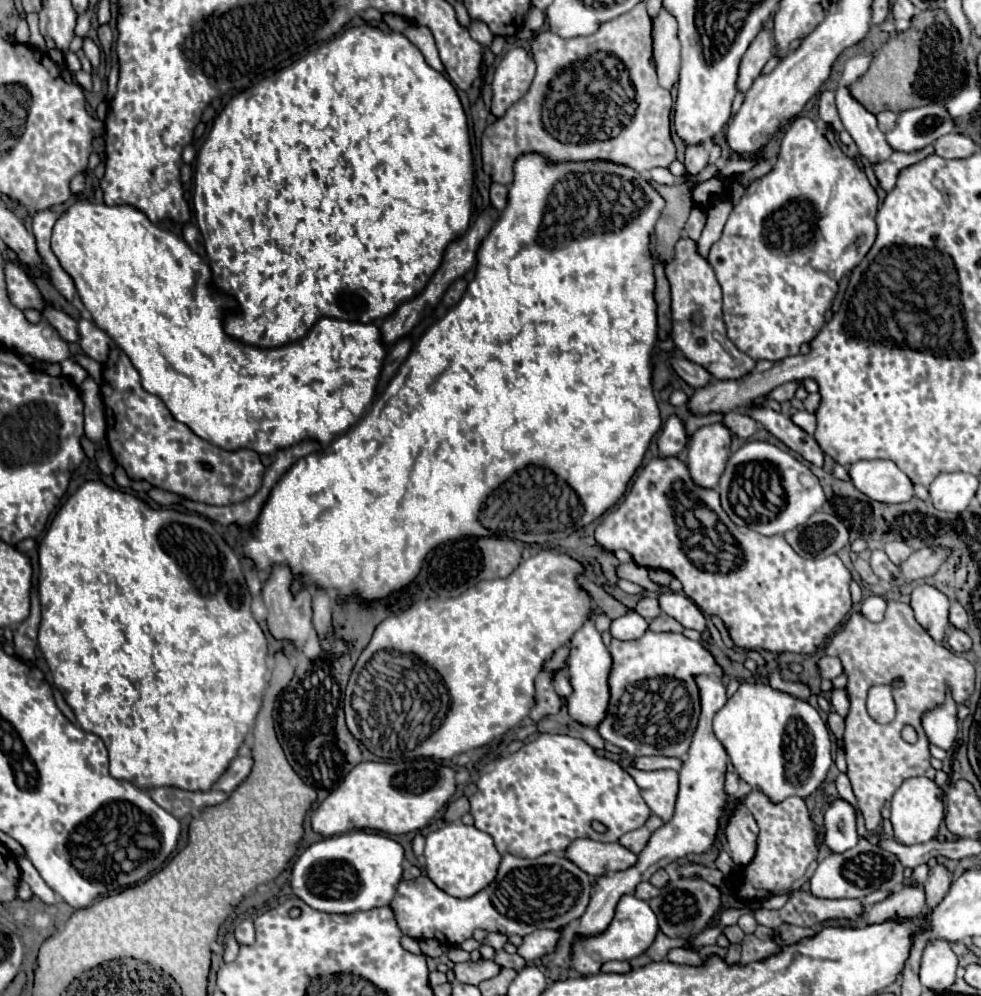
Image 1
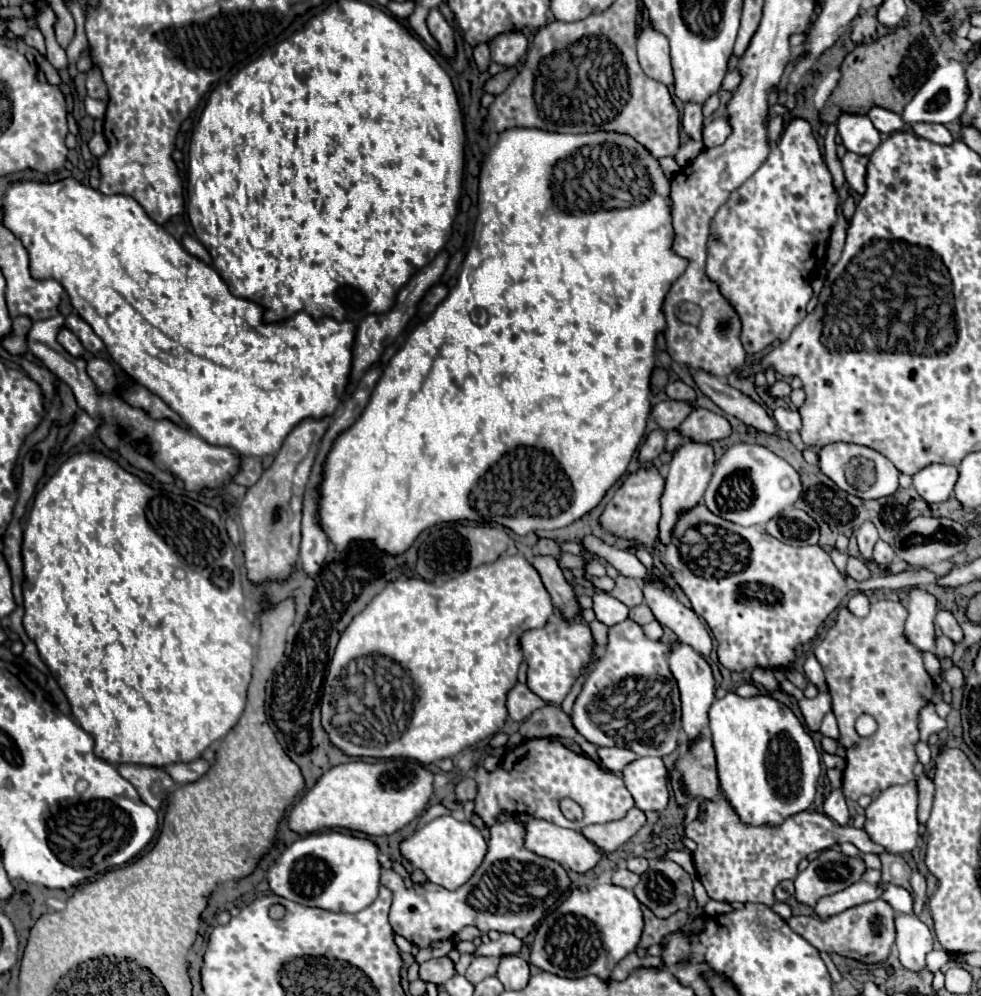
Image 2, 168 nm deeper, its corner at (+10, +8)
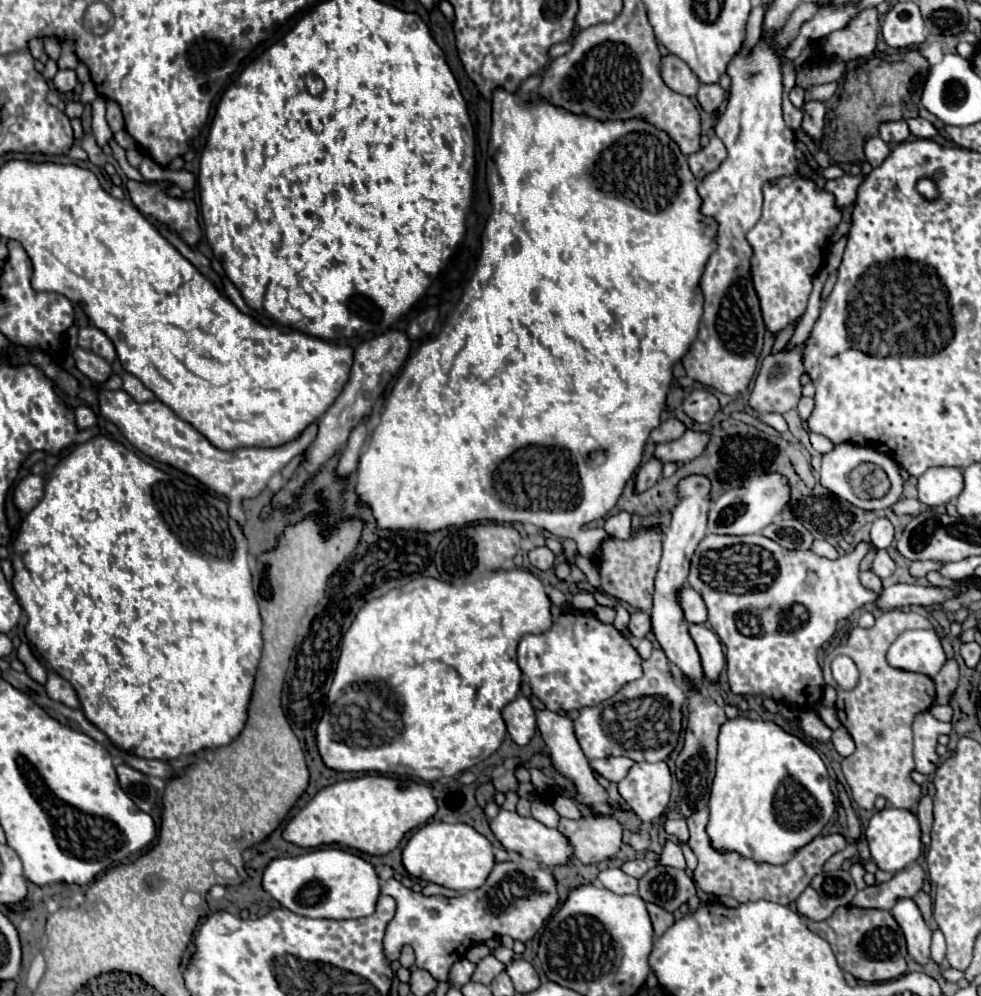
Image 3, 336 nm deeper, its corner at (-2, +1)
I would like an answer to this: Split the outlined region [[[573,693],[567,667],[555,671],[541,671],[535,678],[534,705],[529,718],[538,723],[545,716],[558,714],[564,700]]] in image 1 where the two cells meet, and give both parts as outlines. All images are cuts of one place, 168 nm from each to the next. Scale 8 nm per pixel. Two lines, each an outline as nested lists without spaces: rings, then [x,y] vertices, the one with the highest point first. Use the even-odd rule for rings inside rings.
[[[566,666],[553,671],[552,685],[560,699],[565,700],[573,693],[572,683],[570,682]]]
[[[541,671],[535,678],[535,701],[531,706],[529,718],[536,724],[545,716],[558,714],[564,705],[564,700],[554,691],[552,674],[553,671]]]

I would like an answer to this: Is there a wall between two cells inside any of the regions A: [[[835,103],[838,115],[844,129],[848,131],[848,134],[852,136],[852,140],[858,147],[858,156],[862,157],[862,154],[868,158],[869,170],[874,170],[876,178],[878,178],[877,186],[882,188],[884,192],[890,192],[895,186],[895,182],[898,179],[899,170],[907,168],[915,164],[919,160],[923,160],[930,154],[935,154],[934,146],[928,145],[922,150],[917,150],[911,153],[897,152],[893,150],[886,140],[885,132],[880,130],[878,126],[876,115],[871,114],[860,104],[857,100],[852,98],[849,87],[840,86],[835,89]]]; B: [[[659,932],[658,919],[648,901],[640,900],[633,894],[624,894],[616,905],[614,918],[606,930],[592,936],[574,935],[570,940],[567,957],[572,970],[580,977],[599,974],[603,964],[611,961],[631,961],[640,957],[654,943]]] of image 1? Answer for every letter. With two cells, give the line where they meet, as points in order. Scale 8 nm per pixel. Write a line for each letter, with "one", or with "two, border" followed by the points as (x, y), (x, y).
A: two, border (895, 151), (888, 157), (869, 166)
B: one

